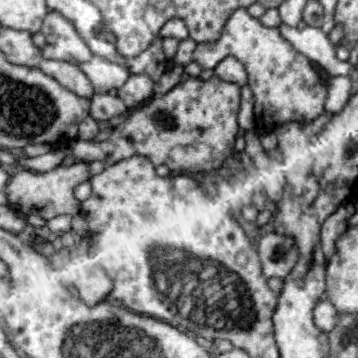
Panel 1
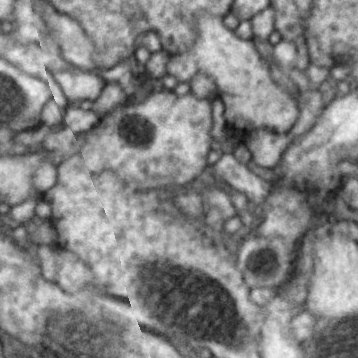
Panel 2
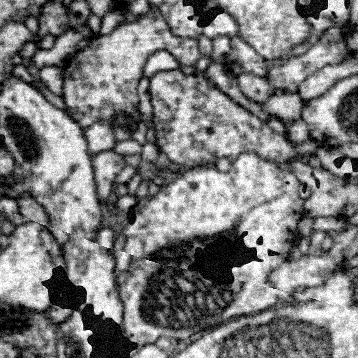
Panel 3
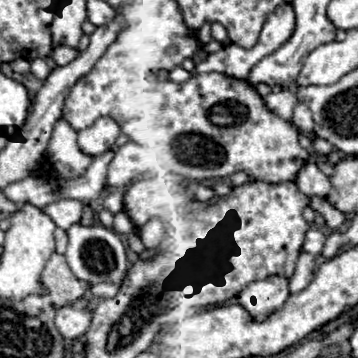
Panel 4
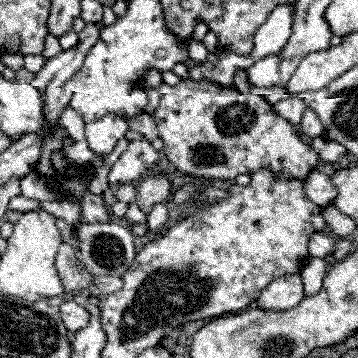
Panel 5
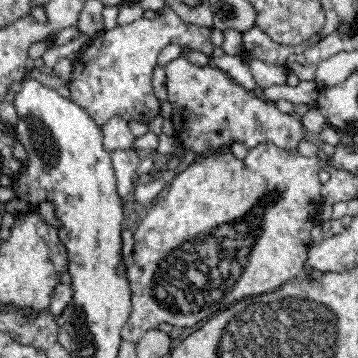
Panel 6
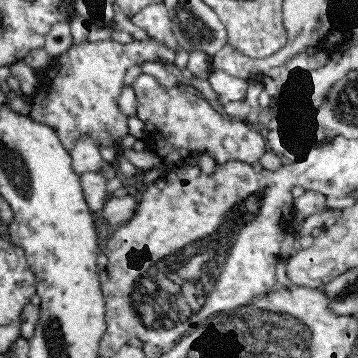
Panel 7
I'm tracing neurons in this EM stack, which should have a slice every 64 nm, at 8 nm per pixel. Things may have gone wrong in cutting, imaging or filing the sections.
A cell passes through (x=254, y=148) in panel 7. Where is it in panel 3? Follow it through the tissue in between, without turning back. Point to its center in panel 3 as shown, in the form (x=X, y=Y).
(x=195, y=124)

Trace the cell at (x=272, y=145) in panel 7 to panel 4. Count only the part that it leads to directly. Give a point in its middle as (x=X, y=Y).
(x=302, y=120)

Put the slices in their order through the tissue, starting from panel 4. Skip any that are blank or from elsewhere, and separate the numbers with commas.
4, 5, 2, 1, 3, 6, 7

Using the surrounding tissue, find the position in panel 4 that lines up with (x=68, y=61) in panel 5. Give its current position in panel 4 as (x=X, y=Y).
(x=78, y=67)

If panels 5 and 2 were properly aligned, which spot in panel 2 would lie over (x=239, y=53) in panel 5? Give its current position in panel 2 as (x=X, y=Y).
(x=113, y=65)

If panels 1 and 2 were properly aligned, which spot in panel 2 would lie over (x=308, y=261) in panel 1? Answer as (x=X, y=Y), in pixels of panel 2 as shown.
(x=290, y=270)

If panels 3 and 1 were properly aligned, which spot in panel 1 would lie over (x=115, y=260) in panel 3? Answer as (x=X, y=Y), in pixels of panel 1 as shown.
(x=276, y=265)

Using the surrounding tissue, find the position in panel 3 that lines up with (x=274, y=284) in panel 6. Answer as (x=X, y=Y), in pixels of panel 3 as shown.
(x=270, y=302)

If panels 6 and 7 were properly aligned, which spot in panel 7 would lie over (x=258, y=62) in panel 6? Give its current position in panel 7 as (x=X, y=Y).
(x=224, y=78)

